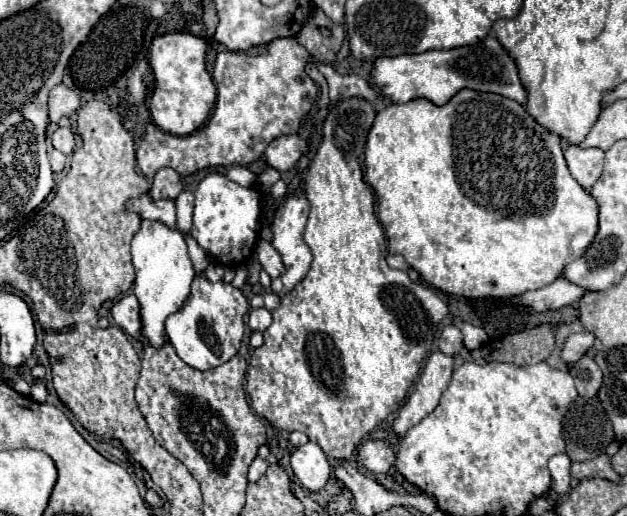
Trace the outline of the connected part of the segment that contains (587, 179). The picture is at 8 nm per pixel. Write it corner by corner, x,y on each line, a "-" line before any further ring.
566,146
564,150
566,164
570,168
570,174
574,180
584,188
590,190
592,184
600,178
604,168
604,150
600,148
578,148
578,146

